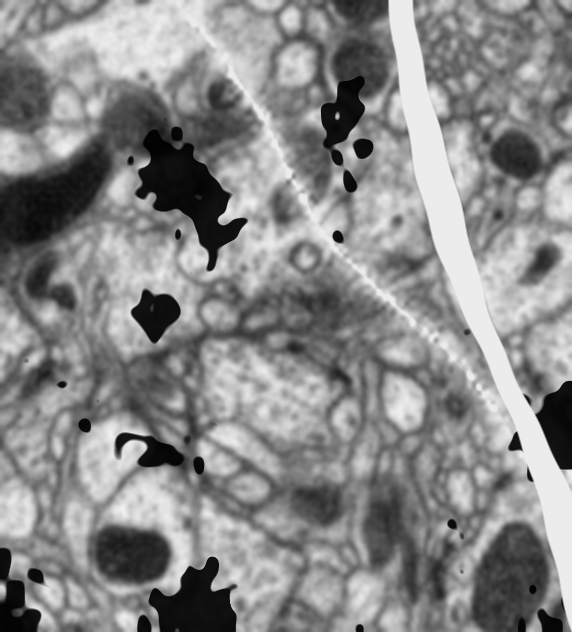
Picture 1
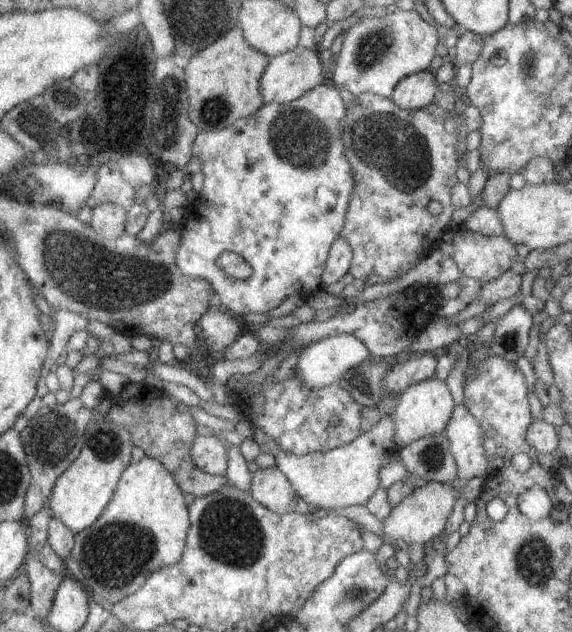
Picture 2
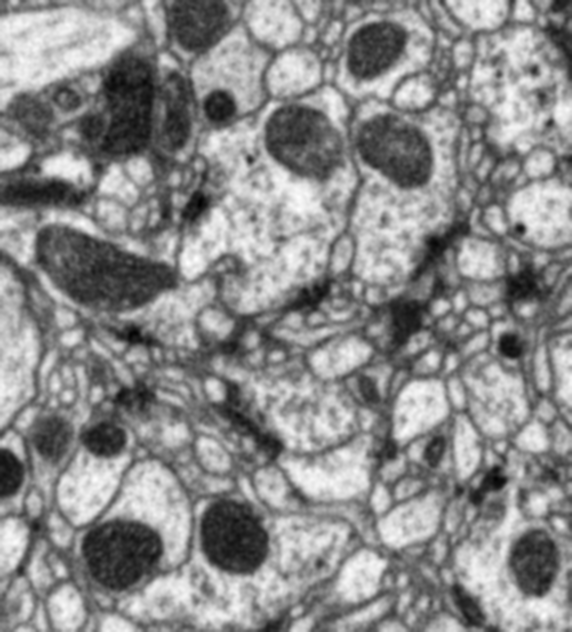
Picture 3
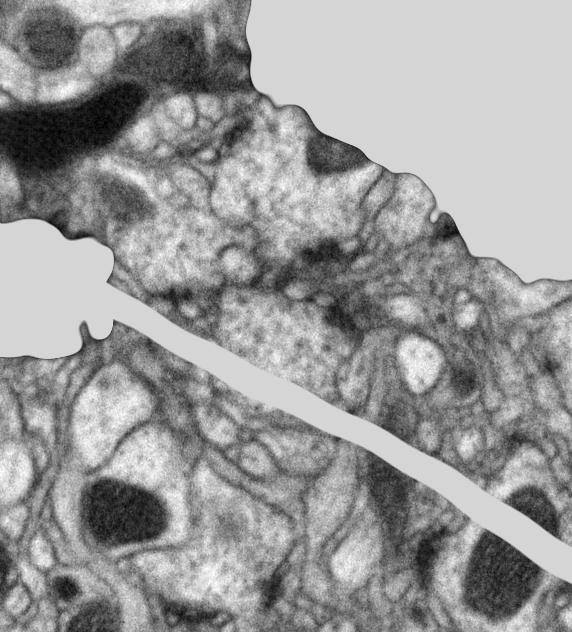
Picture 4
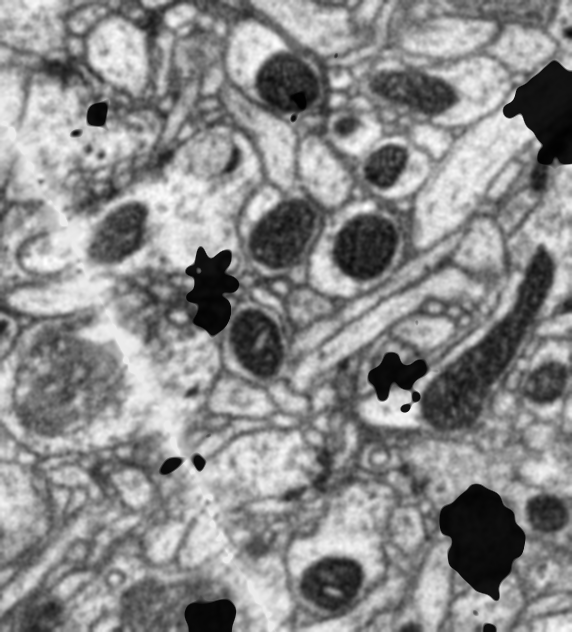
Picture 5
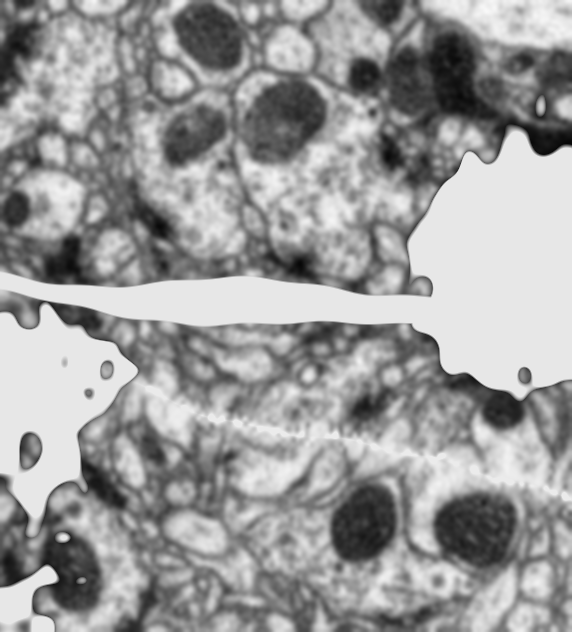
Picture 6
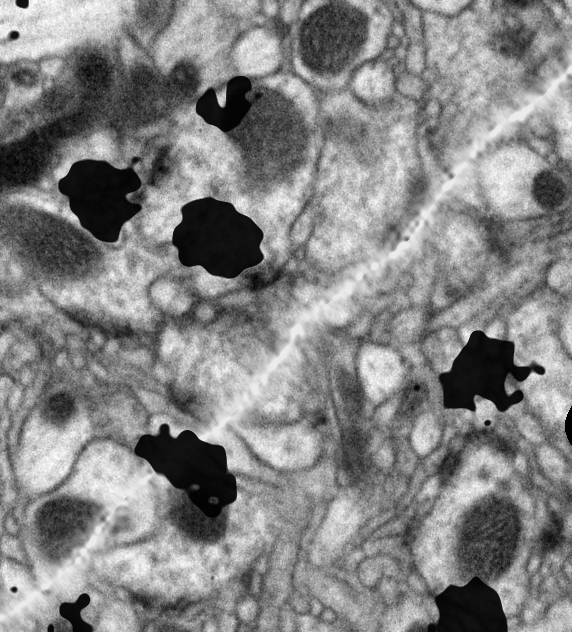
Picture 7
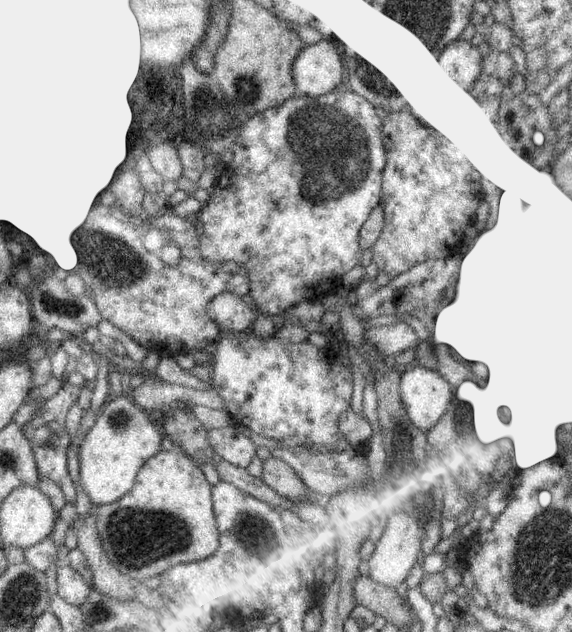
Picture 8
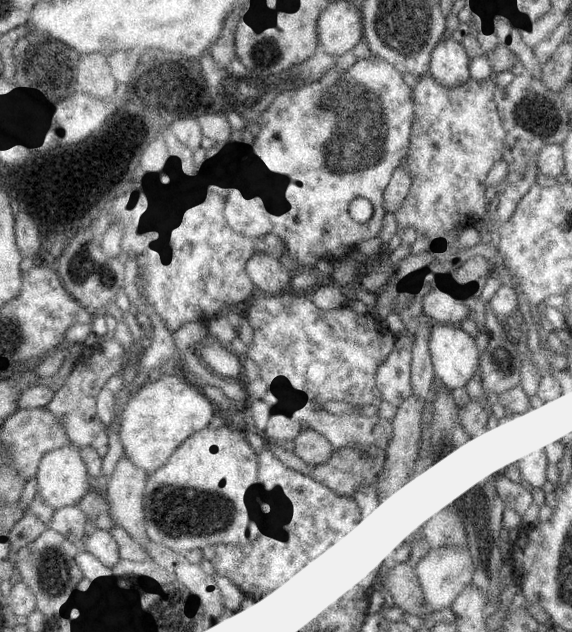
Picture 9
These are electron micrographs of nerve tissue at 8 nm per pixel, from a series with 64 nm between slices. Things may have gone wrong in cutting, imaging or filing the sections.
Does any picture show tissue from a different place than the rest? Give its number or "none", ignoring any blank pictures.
5

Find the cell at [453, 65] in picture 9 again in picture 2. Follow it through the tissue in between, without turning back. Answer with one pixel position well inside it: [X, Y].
[418, 91]

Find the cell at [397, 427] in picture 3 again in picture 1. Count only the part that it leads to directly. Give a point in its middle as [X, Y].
[404, 401]

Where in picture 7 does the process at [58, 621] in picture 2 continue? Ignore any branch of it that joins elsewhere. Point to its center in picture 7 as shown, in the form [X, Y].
[15, 580]

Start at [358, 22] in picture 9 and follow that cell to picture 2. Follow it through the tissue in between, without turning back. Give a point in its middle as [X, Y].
[291, 75]

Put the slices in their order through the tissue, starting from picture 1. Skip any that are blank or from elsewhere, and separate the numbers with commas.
1, 9, 4, 8, 7, 6, 3, 2

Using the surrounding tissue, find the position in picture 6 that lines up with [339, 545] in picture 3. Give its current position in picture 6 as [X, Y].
[261, 542]

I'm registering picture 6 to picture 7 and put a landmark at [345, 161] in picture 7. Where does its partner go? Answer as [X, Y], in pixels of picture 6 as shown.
[203, 159]

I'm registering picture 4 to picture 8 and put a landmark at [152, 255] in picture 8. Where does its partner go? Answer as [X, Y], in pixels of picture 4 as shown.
[162, 201]

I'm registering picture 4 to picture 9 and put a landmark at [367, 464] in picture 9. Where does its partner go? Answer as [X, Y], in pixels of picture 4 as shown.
[306, 483]

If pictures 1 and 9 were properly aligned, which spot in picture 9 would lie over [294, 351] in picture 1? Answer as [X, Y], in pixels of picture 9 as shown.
[346, 309]

